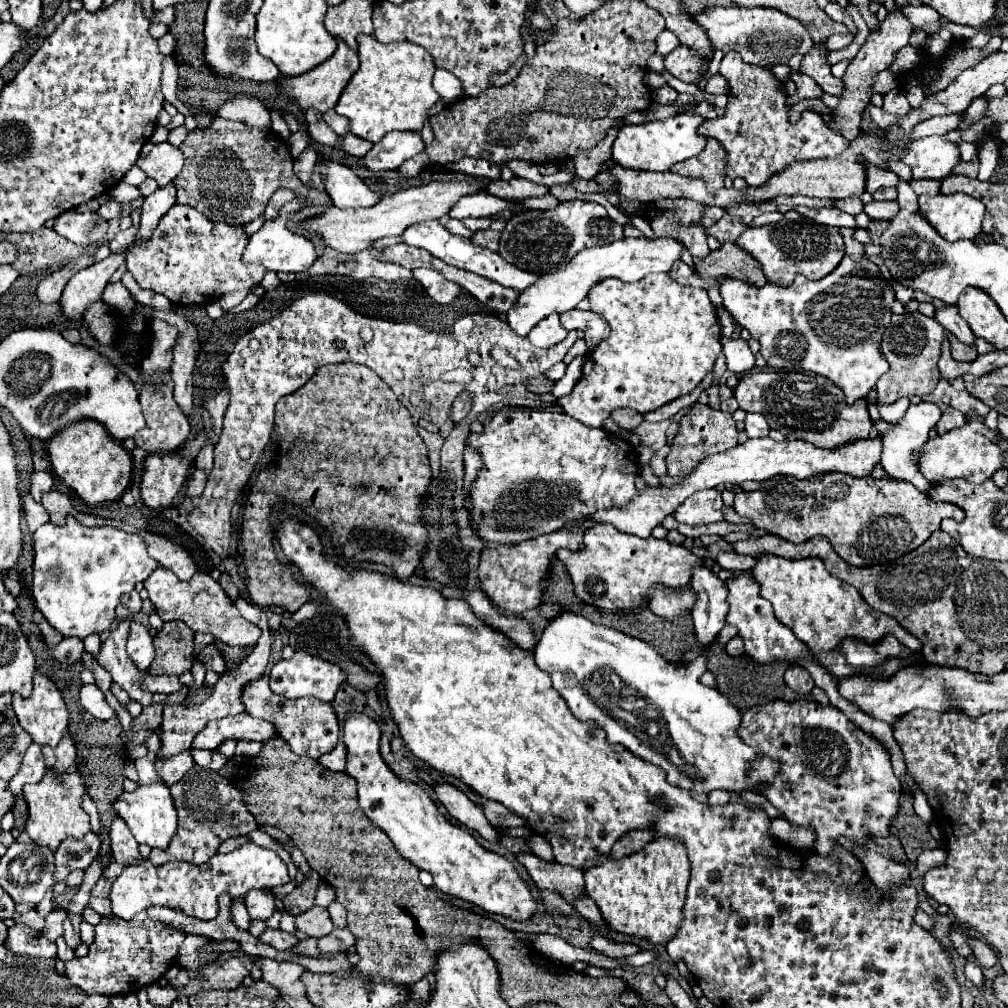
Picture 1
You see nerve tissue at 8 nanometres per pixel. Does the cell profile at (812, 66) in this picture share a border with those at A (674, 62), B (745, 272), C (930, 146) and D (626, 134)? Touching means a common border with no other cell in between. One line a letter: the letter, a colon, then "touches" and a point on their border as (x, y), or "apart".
A: apart
B: apart
C: apart
D: apart

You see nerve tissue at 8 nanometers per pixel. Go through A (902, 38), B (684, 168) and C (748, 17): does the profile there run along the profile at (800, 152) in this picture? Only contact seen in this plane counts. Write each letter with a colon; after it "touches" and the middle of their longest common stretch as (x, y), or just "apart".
A: touches (839, 132)
B: touches (724, 149)
C: touches (744, 60)

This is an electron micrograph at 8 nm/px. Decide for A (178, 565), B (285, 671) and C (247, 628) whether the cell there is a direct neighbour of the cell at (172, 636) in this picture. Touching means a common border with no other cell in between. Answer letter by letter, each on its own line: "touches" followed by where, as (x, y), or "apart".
A: apart
B: apart
C: touches (183, 622)

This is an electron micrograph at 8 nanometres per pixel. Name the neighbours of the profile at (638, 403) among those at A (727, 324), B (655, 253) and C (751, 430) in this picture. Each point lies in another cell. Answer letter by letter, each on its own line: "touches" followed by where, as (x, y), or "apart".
A: touches (719, 322)
B: touches (624, 280)
C: apart

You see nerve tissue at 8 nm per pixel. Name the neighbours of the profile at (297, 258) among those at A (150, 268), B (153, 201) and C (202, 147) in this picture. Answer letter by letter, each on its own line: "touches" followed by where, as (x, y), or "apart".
A: touches (251, 262)
B: apart
C: touches (302, 195)

